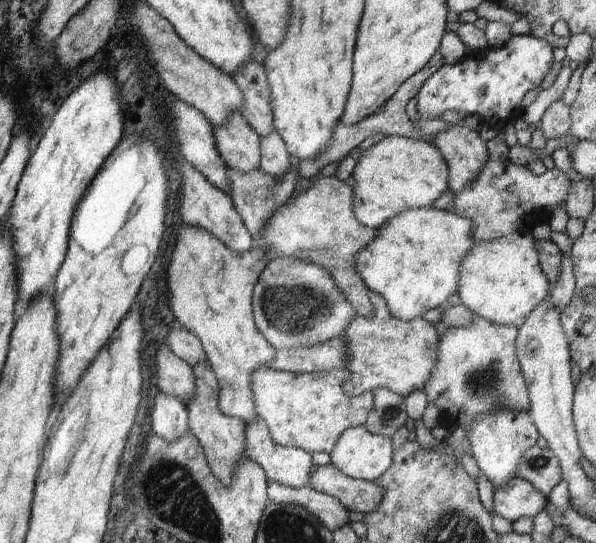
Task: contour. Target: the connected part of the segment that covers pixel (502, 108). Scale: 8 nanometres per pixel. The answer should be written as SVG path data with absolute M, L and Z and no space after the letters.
M530 34L512 36L505 46L490 48L484 55L476 55L476 51L466 59L460 60L454 65L444 64L426 83L420 88L417 100L417 119L435 119L437 115L445 111L458 111L467 115L479 115L483 124L495 127L499 132L513 119L520 117L524 107L522 98L527 91L539 90L543 79L554 63L552 46L544 40Z

